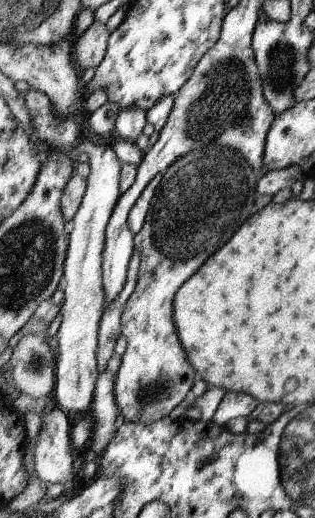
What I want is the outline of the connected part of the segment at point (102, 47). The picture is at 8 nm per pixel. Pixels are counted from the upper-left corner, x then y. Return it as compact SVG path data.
M94 21L75 42L75 61L81 69L97 67L105 57L110 31L105 24Z

